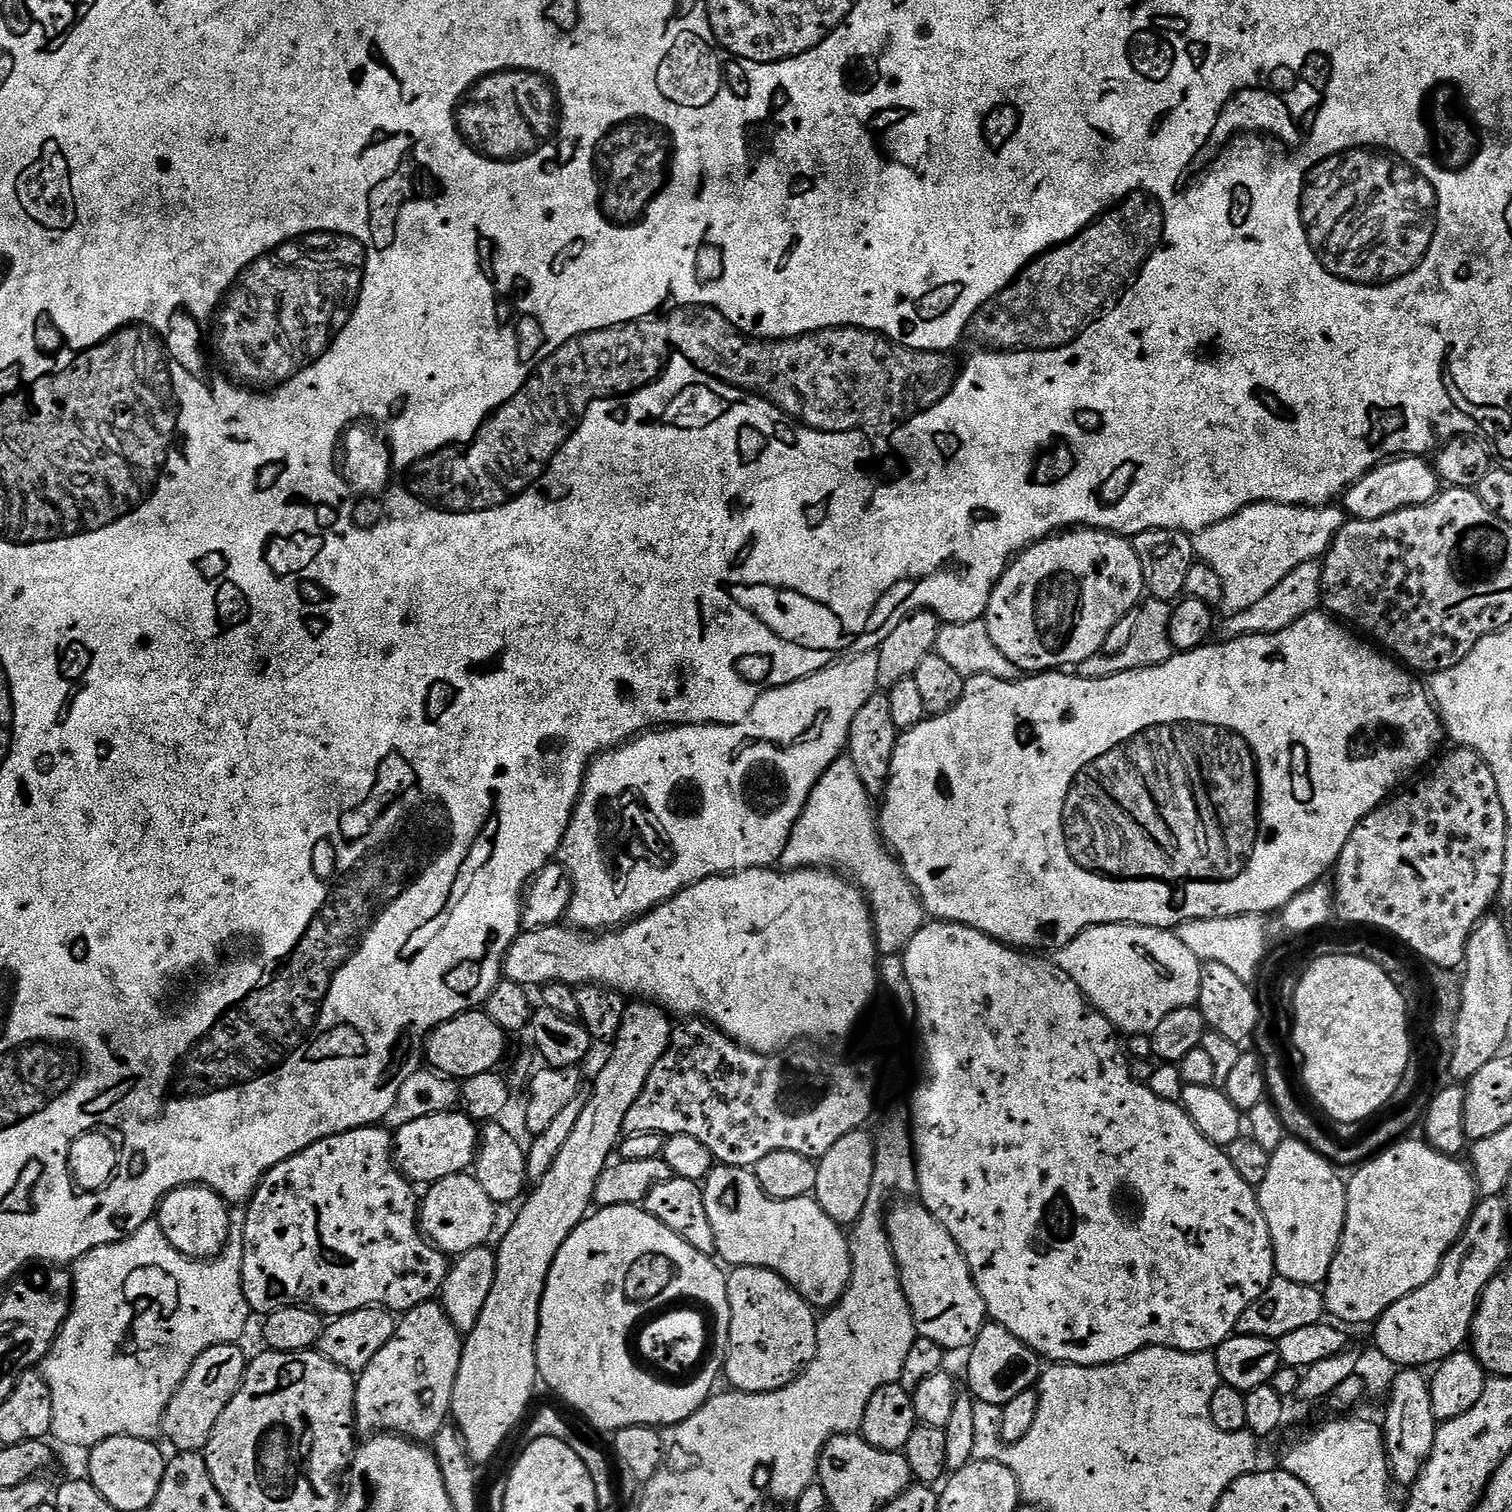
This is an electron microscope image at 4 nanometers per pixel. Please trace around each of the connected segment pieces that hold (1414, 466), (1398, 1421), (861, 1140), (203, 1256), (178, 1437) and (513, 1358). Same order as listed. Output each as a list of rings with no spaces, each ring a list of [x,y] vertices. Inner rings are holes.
[[[1402,456],[1377,464],[1374,470],[1349,486],[1342,497],[1342,507],[1354,520],[1386,518],[1386,514],[1417,508],[1430,502],[1441,490],[1442,481],[1437,476],[1435,467],[1425,457]]]
[[[1405,1368],[1397,1373],[1392,1380],[1388,1409],[1384,1412],[1384,1420],[1382,1419],[1384,1445],[1388,1451],[1388,1465],[1393,1481],[1397,1485],[1411,1486],[1426,1466],[1430,1450],[1434,1450],[1434,1434],[1438,1421],[1434,1414],[1434,1402],[1430,1402],[1429,1377],[1423,1371],[1414,1368]]]
[[[861,1130],[846,1134],[846,1138],[838,1138],[838,1142],[834,1142],[831,1150],[826,1150],[826,1154],[816,1165],[814,1199],[841,1226],[855,1225],[870,1198],[870,1186],[874,1182],[876,1141],[866,1133],[867,1131]]]
[[[187,1184],[184,1188],[166,1194],[156,1210],[154,1220],[174,1250],[192,1260],[214,1260],[223,1252],[224,1243],[228,1241],[232,1212],[229,1201],[223,1200],[213,1188],[205,1188],[203,1184]]]
[[[239,1343],[223,1344],[206,1350],[190,1366],[182,1386],[170,1398],[170,1406],[166,1406],[164,1415],[163,1439],[173,1444],[176,1452],[203,1453],[210,1442],[210,1434],[214,1434],[214,1425],[222,1418],[222,1410],[234,1398],[234,1394],[244,1381],[244,1371],[248,1369],[250,1360],[245,1349]]]
[[[632,1002],[625,1007],[622,1026],[618,1026],[616,1039],[610,1044],[612,1053],[609,1054],[608,1061],[601,1066],[600,1073],[588,1092],[586,1110],[582,1110],[566,1146],[558,1150],[554,1166],[550,1166],[544,1177],[535,1183],[533,1188],[536,1189],[527,1193],[526,1199],[519,1205],[521,1208],[516,1221],[501,1238],[500,1245],[495,1245],[494,1286],[490,1290],[490,1298],[486,1298],[482,1315],[478,1317],[478,1326],[474,1326],[474,1330],[463,1337],[462,1362],[458,1366],[458,1378],[454,1382],[450,1413],[451,1419],[460,1429],[464,1445],[468,1448],[468,1457],[477,1466],[483,1466],[487,1460],[495,1458],[496,1451],[503,1446],[504,1439],[512,1432],[512,1427],[523,1418],[524,1411],[532,1400],[532,1391],[535,1390],[536,1384],[538,1385],[536,1335],[540,1325],[540,1303],[546,1290],[550,1266],[554,1266],[554,1258],[558,1258],[558,1250],[562,1250],[566,1238],[570,1238],[570,1234],[583,1222],[584,1217],[589,1215],[594,1204],[594,1186],[598,1186],[598,1178],[613,1159],[625,1135],[626,1114],[630,1111],[630,1106],[638,1102],[638,1094],[642,1094],[642,1086],[646,1086],[646,1078],[650,1078],[650,1070],[654,1070],[658,1058],[666,1054],[673,1027],[669,1013],[655,1002]]]

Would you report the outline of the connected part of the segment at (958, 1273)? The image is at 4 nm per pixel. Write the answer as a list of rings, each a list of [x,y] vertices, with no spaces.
[[[919,1202],[900,1204],[891,1212],[886,1216],[888,1237],[917,1336],[930,1338],[945,1350],[971,1348],[988,1320],[988,1311],[958,1242]]]

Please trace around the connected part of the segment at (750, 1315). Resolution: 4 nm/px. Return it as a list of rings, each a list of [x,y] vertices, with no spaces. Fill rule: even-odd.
[[[733,1267],[727,1278],[730,1334],[723,1375],[738,1392],[773,1392],[790,1386],[816,1356],[817,1313],[777,1272]]]

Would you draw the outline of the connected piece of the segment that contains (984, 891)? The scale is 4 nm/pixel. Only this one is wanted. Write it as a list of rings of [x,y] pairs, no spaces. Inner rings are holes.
[[[1323,610],[1306,614],[1298,618],[1294,626],[1286,626],[1286,630],[1269,636],[1239,636],[1233,640],[1225,639],[1223,643],[1209,642],[1203,648],[1195,648],[1189,652],[1176,652],[1169,660],[1162,662],[1162,666],[1130,670],[1126,674],[1114,674],[1114,678],[1101,680],[1087,680],[1075,674],[1065,674],[1060,670],[1028,674],[1019,680],[999,680],[993,676],[969,676],[964,681],[962,698],[953,708],[946,710],[940,716],[928,716],[918,726],[901,731],[896,738],[894,758],[890,762],[890,778],[884,788],[882,797],[884,805],[881,808],[879,805],[878,808],[878,827],[885,844],[888,845],[889,852],[900,861],[904,873],[908,875],[910,882],[920,895],[925,913],[940,922],[961,924],[970,926],[974,930],[982,930],[982,934],[992,936],[1017,950],[1044,950],[1040,948],[1059,950],[1067,946],[1075,936],[1085,932],[1087,928],[1093,928],[1095,924],[1140,924],[1144,928],[1172,930],[1182,922],[1198,918],[1230,918],[1249,914],[1269,914],[1268,912],[1276,914],[1283,910],[1299,892],[1306,890],[1312,884],[1323,881],[1327,877],[1324,875],[1327,872],[1329,875],[1330,870],[1335,869],[1336,859],[1342,854],[1358,822],[1362,822],[1376,808],[1385,803],[1401,787],[1399,784],[1407,776],[1415,777],[1417,775],[1415,772],[1437,755],[1436,747],[1440,744],[1440,736],[1442,740],[1445,735],[1444,726],[1440,722],[1440,713],[1436,711],[1427,687],[1423,683],[1419,684],[1416,681],[1419,679],[1409,669],[1401,666],[1395,659],[1389,658],[1383,651],[1377,650],[1367,639],[1361,638],[1355,631],[1349,630],[1341,621],[1329,616]]]

